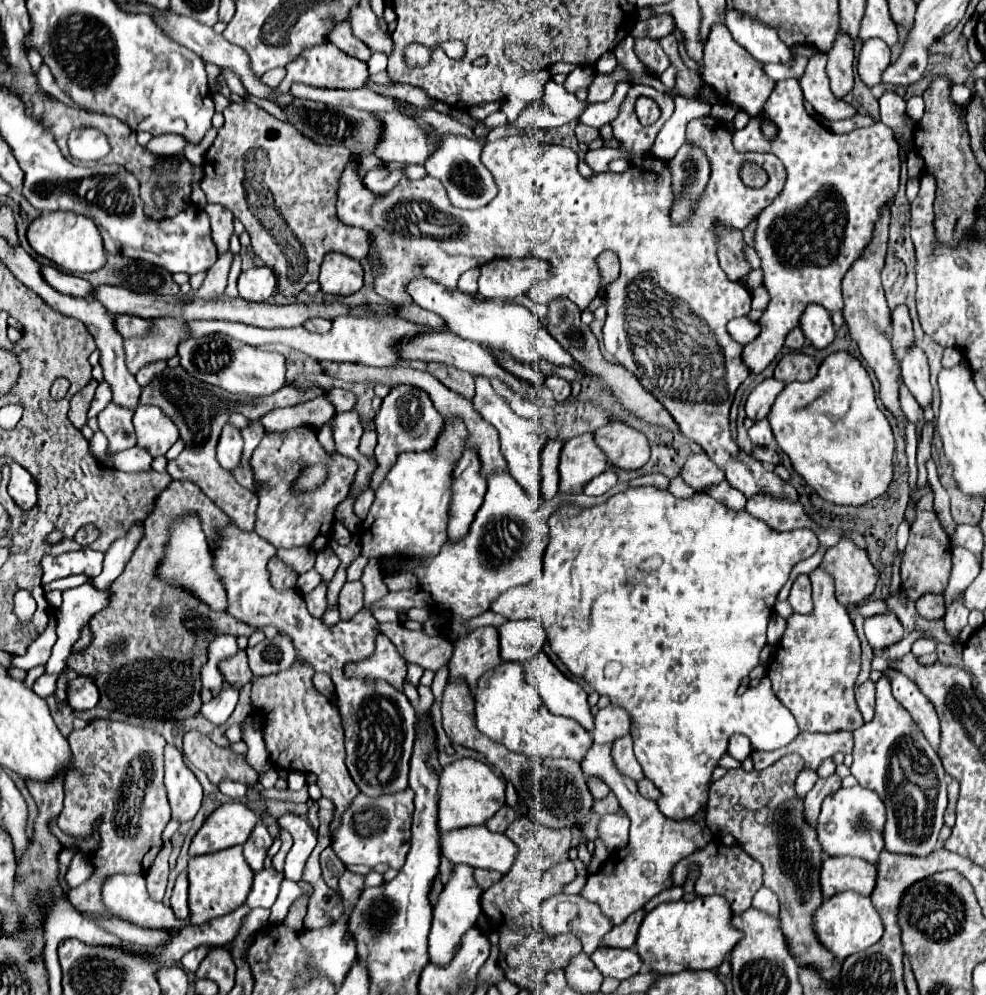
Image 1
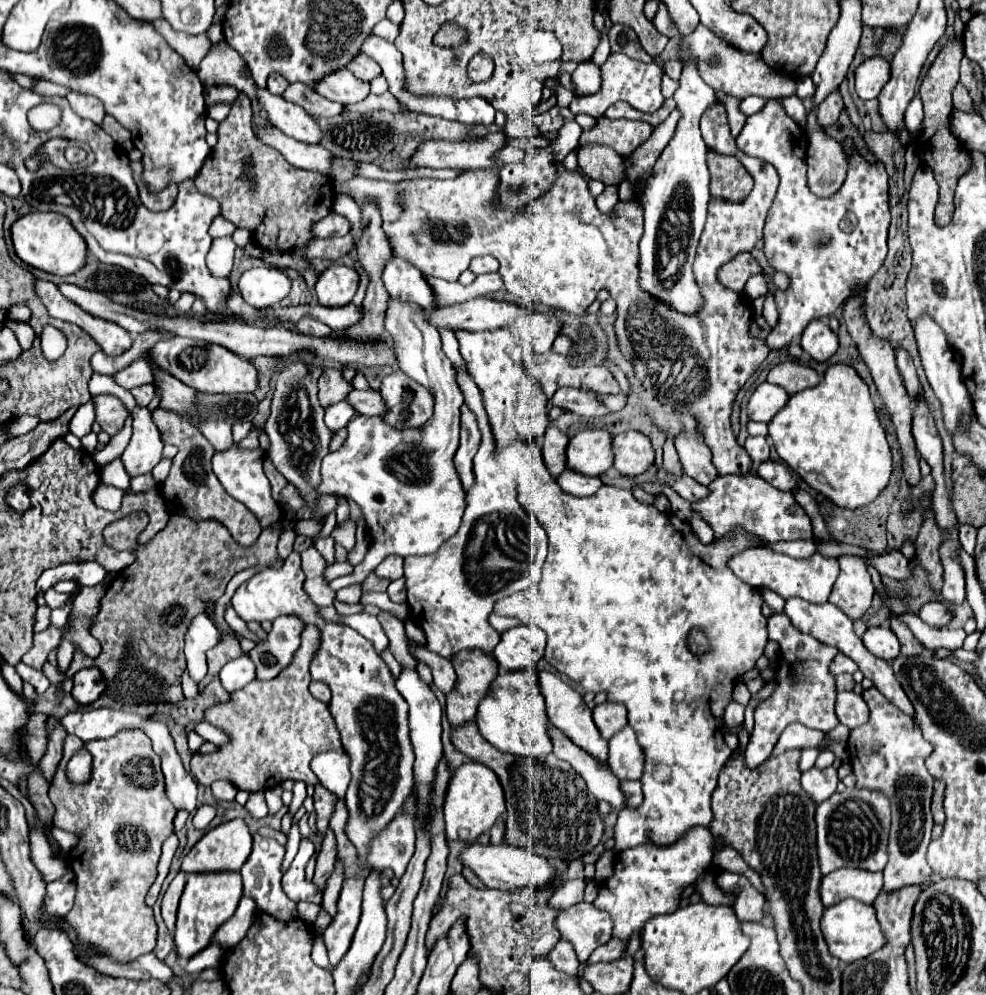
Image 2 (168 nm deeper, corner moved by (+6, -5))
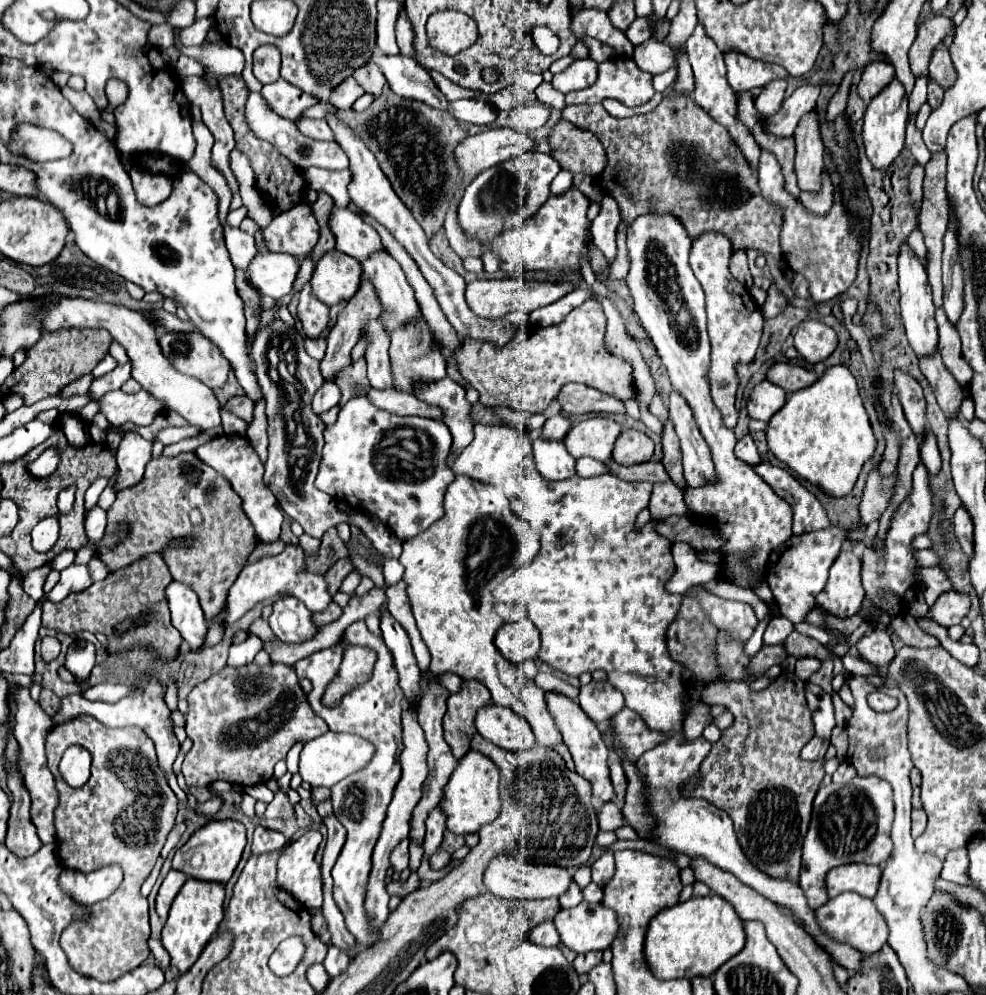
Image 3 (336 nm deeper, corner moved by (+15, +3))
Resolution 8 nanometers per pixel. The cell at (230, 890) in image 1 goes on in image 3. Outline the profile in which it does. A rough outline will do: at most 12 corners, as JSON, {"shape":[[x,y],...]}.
{"shape":[[188,879],[162,945],[186,973],[224,917],[224,885]]}

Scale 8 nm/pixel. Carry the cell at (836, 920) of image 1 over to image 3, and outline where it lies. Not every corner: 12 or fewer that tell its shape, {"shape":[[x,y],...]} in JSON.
{"shape":[[842,893],[816,919],[832,939],[866,955],[888,939],[872,899]]}

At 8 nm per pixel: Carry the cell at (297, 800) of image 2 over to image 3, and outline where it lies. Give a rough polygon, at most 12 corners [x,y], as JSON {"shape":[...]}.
{"shape":[[294,743],[288,751],[288,771],[298,773],[298,755],[304,743]]}

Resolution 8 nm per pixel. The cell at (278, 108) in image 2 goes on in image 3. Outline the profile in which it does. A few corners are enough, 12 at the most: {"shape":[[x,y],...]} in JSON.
{"shape":[[296,119],[310,139],[334,139],[324,119]]}

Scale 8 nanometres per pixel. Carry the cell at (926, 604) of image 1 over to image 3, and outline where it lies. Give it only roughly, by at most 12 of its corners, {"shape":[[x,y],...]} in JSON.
{"shape":[[958,591],[940,595],[932,607],[942,627],[960,623],[970,611],[970,597]]}

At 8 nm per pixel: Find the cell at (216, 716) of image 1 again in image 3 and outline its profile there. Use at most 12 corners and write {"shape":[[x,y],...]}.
{"shape":[[260,637],[248,639],[230,647],[228,665],[242,667],[254,661],[262,649]]}

